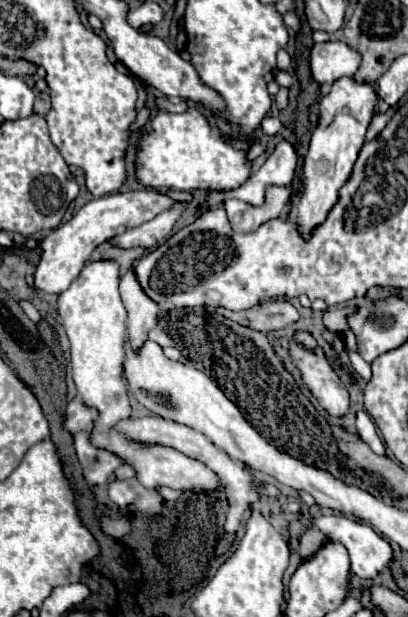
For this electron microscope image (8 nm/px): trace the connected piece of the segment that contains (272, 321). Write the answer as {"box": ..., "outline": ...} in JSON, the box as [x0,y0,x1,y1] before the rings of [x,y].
{"box":[217,301,299,333],"outline":[[[269,301],[269,303],[263,303],[261,307],[253,307],[249,311],[239,311],[239,313],[221,309],[221,307],[217,311],[239,325],[245,325],[263,333],[283,329],[287,325],[293,325],[299,319],[297,309],[287,301]]]}

